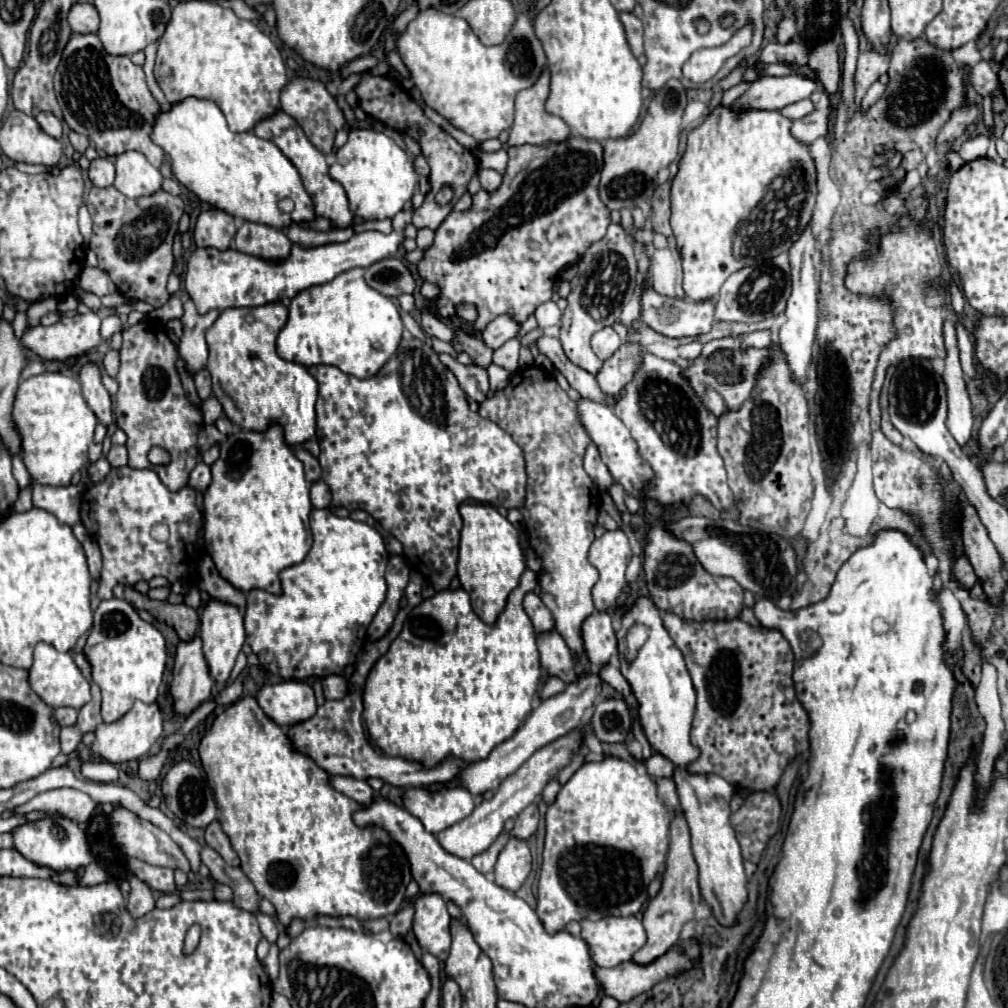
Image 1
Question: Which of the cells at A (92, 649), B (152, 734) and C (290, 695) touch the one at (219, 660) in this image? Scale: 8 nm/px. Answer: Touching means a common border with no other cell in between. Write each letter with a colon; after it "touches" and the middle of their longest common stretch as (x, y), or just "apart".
A: apart
B: apart
C: apart

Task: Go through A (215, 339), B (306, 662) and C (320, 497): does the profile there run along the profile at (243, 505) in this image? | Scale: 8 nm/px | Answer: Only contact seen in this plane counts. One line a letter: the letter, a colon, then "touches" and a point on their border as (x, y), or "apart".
A: touches (266, 428)
B: touches (288, 566)
C: touches (309, 496)

